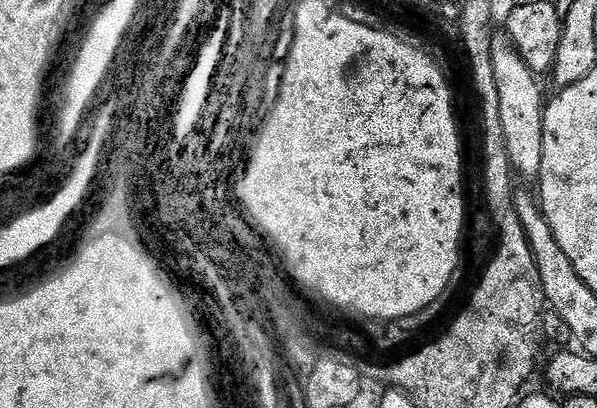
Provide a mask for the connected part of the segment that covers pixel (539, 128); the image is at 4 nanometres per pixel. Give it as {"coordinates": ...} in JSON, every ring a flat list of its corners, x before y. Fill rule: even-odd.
{"coordinates":[[497,33,493,41,493,69,500,94,501,123,504,126,506,144,512,167,523,178,535,180,542,174,544,149,545,98,537,83,536,72,521,57,510,36]]}

